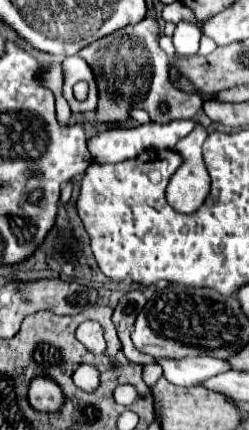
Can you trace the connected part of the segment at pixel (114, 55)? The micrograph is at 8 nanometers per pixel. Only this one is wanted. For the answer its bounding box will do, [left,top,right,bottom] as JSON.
[79,17,203,123]

